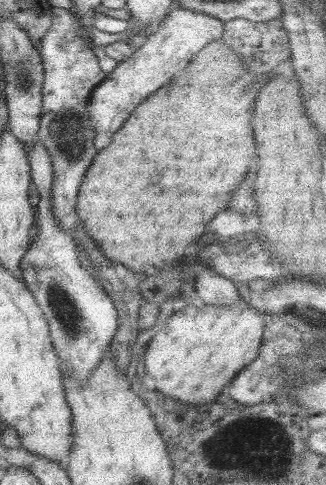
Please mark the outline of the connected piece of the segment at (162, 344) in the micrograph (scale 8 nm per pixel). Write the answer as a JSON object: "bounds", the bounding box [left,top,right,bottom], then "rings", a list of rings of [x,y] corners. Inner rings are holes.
{"bounds":[142,299,263,407],"rings":[[[238,299],[238,302],[229,306],[206,306],[202,303],[198,306],[178,305],[167,318],[165,327],[155,333],[143,347],[142,375],[153,380],[154,389],[159,394],[178,400],[186,407],[211,404],[223,386],[228,385],[242,368],[250,365],[260,355],[263,322],[263,311],[255,310],[246,299]]]}

